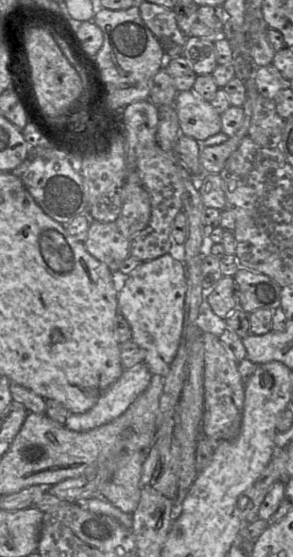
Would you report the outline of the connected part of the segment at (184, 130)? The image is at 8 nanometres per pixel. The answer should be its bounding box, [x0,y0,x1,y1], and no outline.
[174,90,221,141]

